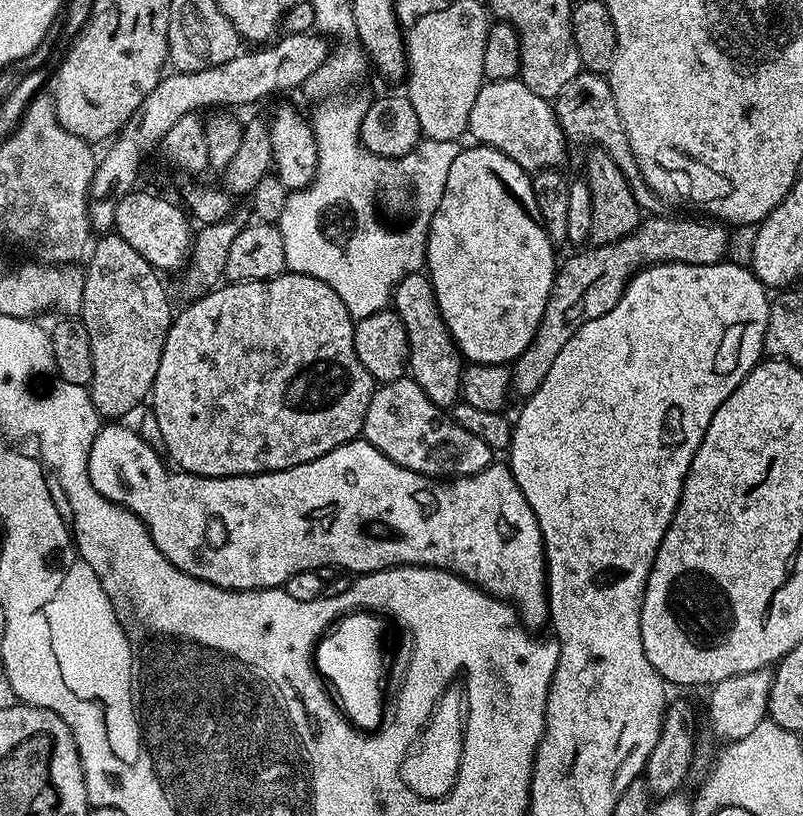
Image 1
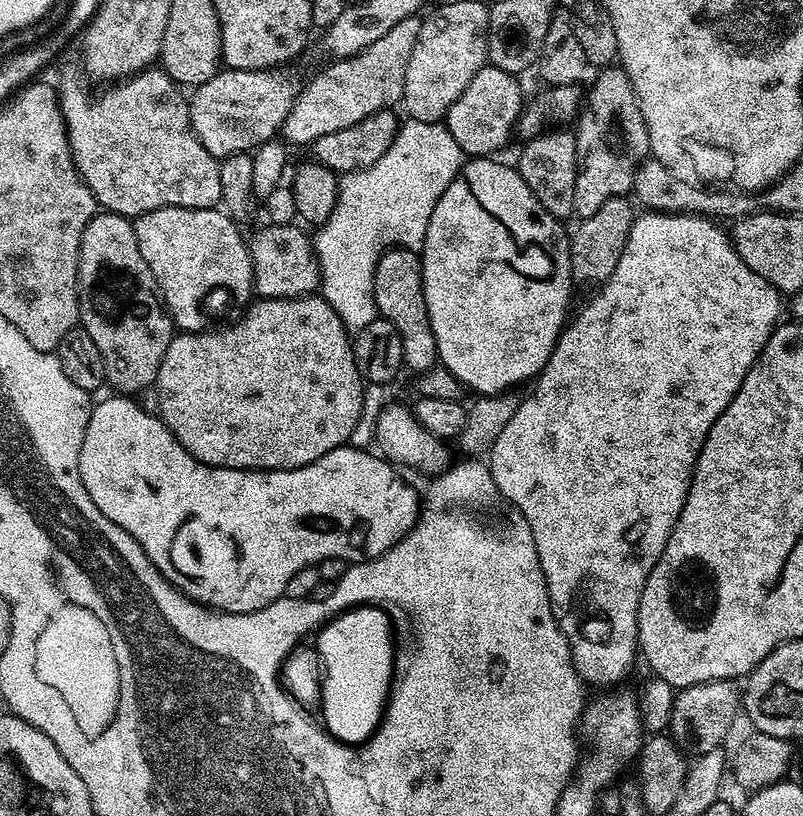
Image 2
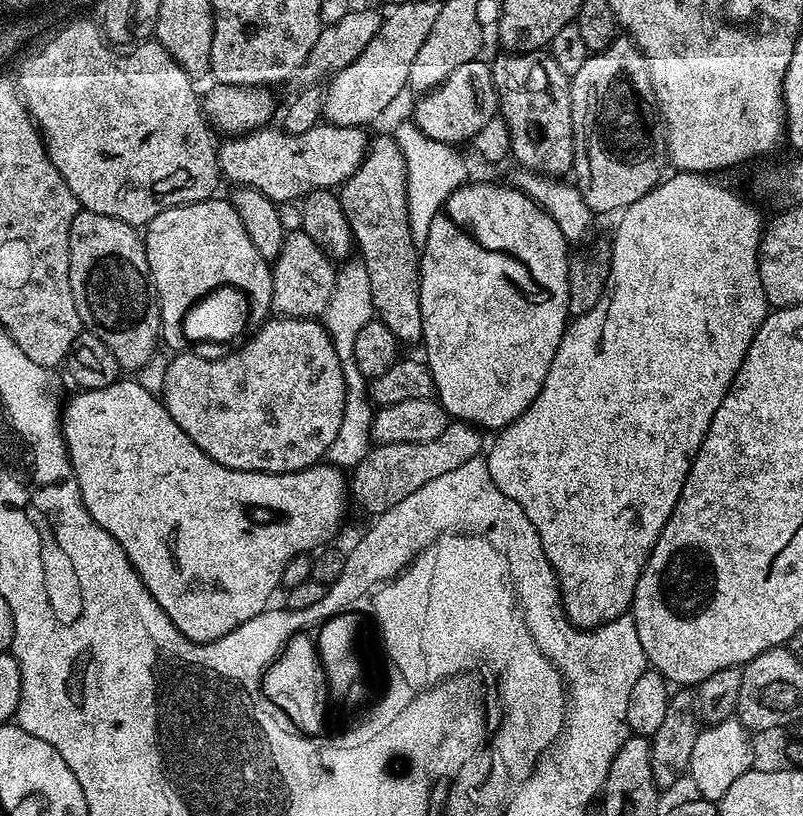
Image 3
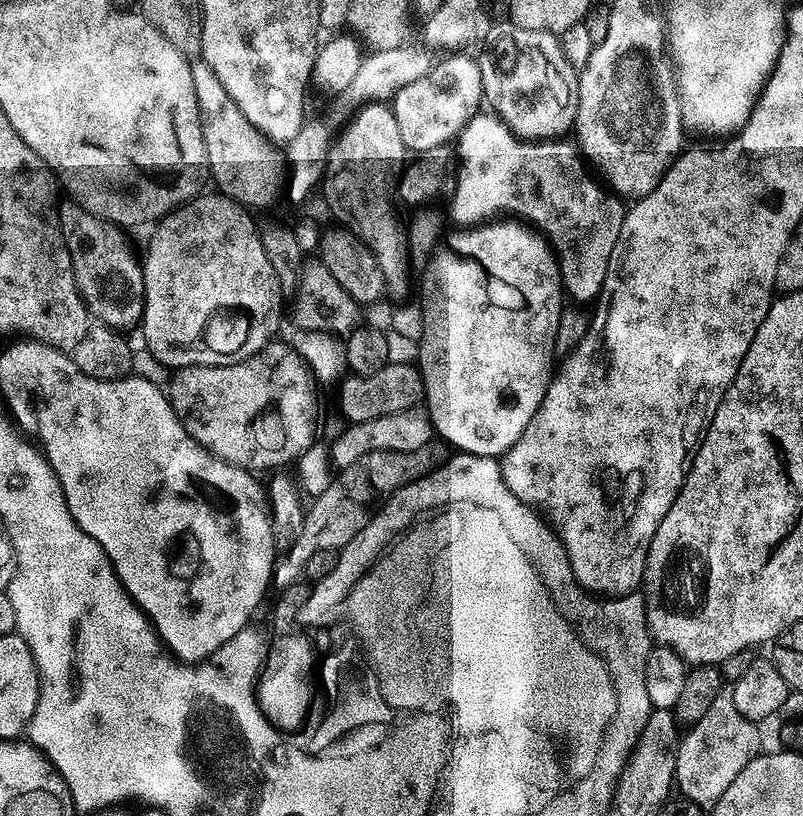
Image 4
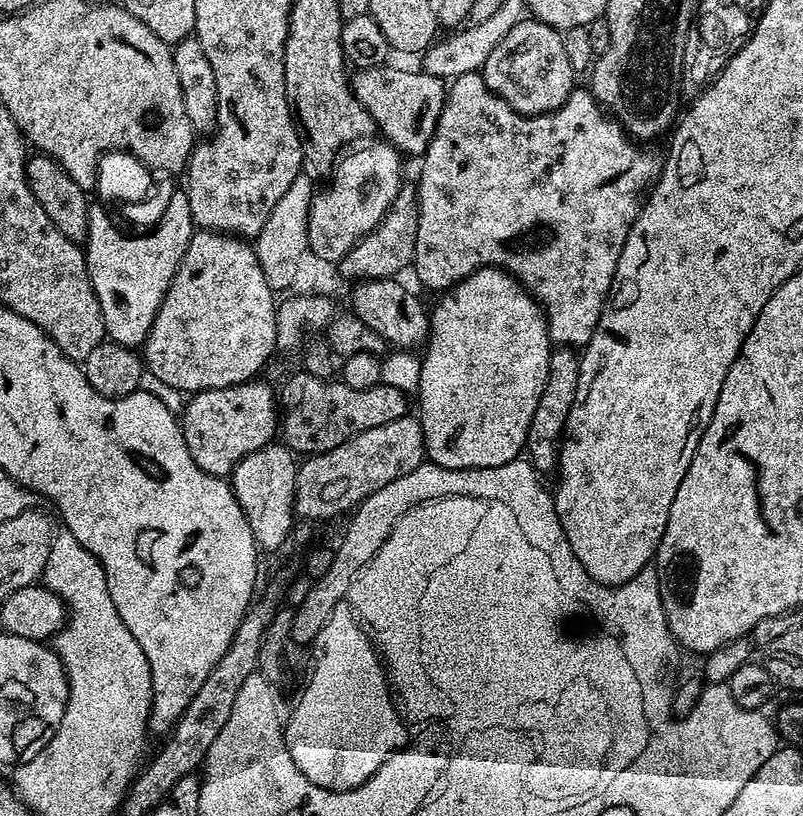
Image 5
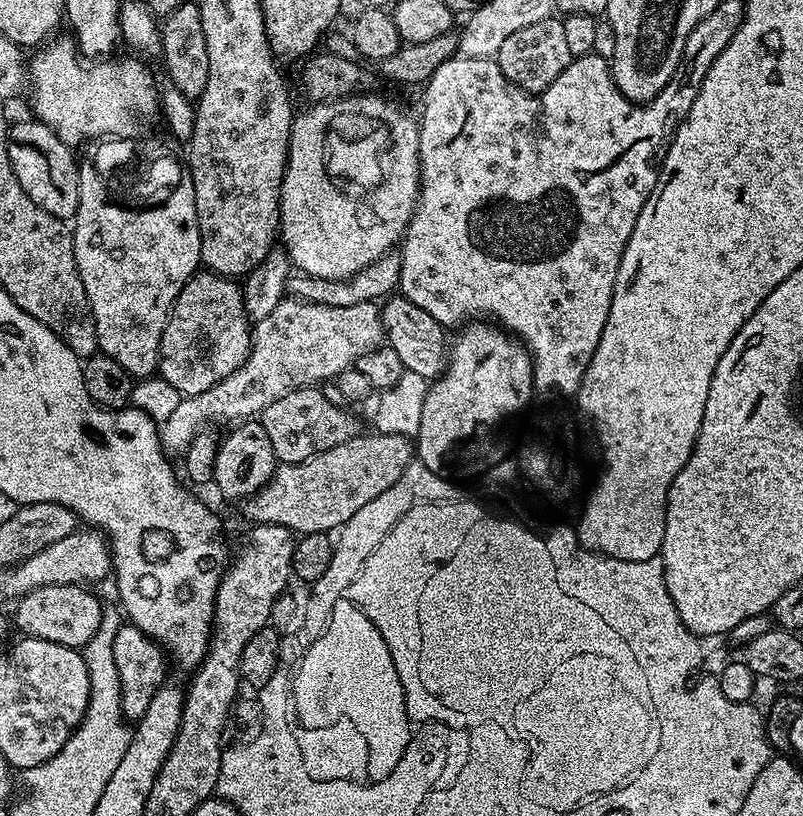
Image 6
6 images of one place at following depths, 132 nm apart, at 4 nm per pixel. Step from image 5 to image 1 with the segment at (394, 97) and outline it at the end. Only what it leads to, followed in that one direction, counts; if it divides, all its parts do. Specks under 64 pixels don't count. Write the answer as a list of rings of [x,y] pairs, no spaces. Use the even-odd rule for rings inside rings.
[[[520,79],[490,80],[478,90],[474,107],[470,110],[467,135],[477,144],[506,154],[518,166],[535,174],[546,168],[559,169],[564,160],[566,137],[560,128],[553,105]]]

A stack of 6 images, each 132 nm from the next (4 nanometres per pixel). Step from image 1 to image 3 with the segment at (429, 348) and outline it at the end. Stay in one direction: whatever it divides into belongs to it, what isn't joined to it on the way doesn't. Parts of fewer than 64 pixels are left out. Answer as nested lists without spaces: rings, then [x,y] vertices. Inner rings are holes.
[[[391,135],[380,136],[377,140],[375,137],[369,143],[368,155],[354,175],[340,185],[338,195],[359,259],[370,278],[373,313],[396,335],[401,345],[419,345],[424,339],[420,305],[420,252],[408,225],[406,162]]]

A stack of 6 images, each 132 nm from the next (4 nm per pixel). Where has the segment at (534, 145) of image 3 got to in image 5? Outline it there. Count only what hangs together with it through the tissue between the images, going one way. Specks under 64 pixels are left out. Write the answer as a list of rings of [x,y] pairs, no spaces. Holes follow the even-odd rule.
[[[525,18],[490,50],[482,69],[484,84],[502,102],[524,116],[541,116],[560,108],[574,87],[574,73],[562,46],[562,35],[549,24]]]

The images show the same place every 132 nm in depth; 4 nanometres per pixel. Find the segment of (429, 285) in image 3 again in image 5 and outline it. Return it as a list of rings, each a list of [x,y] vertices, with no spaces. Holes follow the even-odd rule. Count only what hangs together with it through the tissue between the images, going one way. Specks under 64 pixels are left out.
[[[485,266],[471,272],[453,283],[443,293],[444,296],[433,308],[430,308],[430,331],[423,349],[421,359],[421,380],[418,389],[420,396],[420,412],[418,419],[424,431],[424,447],[431,463],[447,468],[493,468],[517,459],[525,451],[528,442],[528,427],[534,418],[534,410],[538,410],[538,398],[542,398],[542,386],[546,386],[548,359],[552,353],[548,339],[548,321],[546,313],[527,288],[500,266]]]

